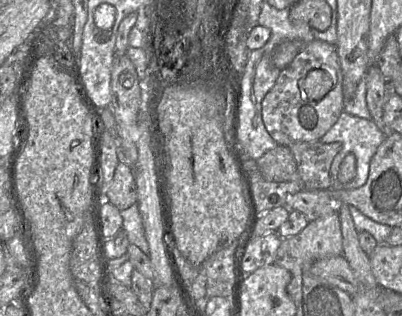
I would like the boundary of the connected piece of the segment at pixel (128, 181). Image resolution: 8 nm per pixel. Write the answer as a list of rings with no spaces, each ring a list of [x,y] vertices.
[[[120,161],[107,191],[107,201],[122,211],[137,202],[137,187],[132,167]]]

